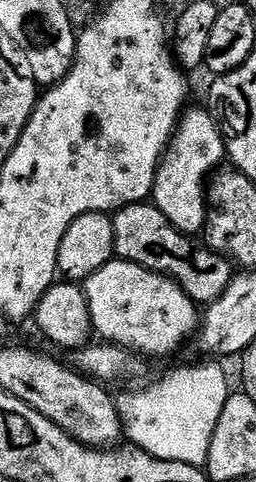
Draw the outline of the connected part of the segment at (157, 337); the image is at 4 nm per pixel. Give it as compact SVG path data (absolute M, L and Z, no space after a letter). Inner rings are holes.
M112 260L104 264L91 278L84 283L86 291L87 312L90 324L95 335L98 334L103 343L122 347L139 356L150 358L166 358L170 354L170 346L182 346L186 337L193 335L200 326L200 314L196 303L182 291L181 286L172 278L164 274L156 274L137 266L134 262Z

